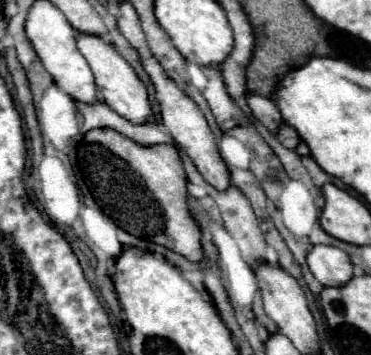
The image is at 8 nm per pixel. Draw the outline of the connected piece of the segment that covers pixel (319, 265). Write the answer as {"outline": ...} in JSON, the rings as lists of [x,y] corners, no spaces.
{"outline":[[[314,245],[308,253],[308,267],[324,287],[340,287],[354,277],[350,257],[330,245]]]}

